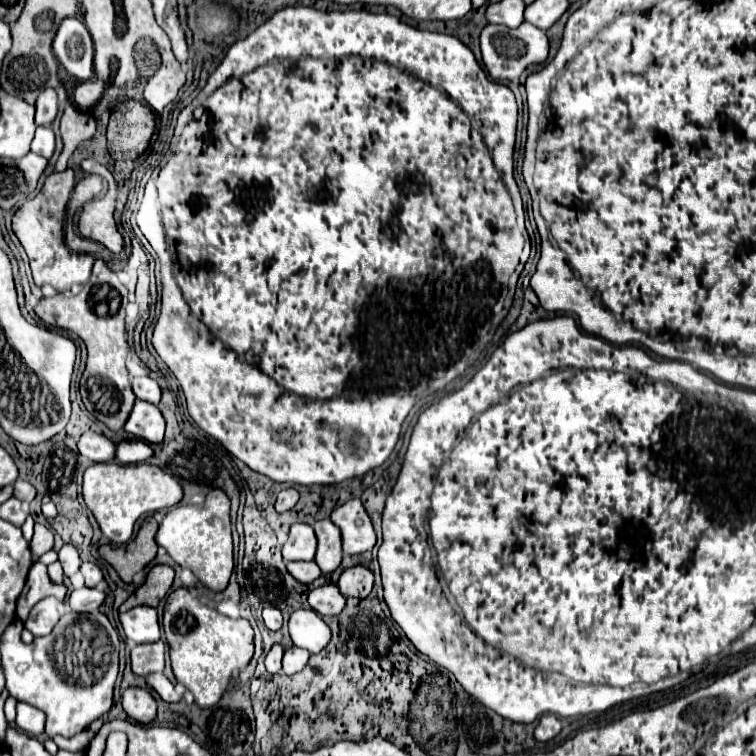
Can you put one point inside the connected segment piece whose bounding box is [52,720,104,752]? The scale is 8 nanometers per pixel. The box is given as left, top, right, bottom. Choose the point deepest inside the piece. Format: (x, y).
(77, 743)

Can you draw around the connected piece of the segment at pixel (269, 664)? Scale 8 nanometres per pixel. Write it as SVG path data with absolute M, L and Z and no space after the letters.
M274 644L274 646L272 646L272 650L266 654L266 670L268 670L270 674L282 672L282 664L280 664L282 654L284 654L284 650L282 650L282 646L280 646L280 644Z

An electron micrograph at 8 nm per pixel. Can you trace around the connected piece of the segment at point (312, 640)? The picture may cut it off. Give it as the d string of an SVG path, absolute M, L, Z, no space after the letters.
M296 610L290 616L288 632L294 646L304 648L312 654L320 652L330 642L330 628L314 610Z

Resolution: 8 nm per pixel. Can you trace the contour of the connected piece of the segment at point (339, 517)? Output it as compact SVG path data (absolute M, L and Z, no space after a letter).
M360 498L342 504L332 512L330 518L342 530L344 554L364 554L374 548L376 532Z

